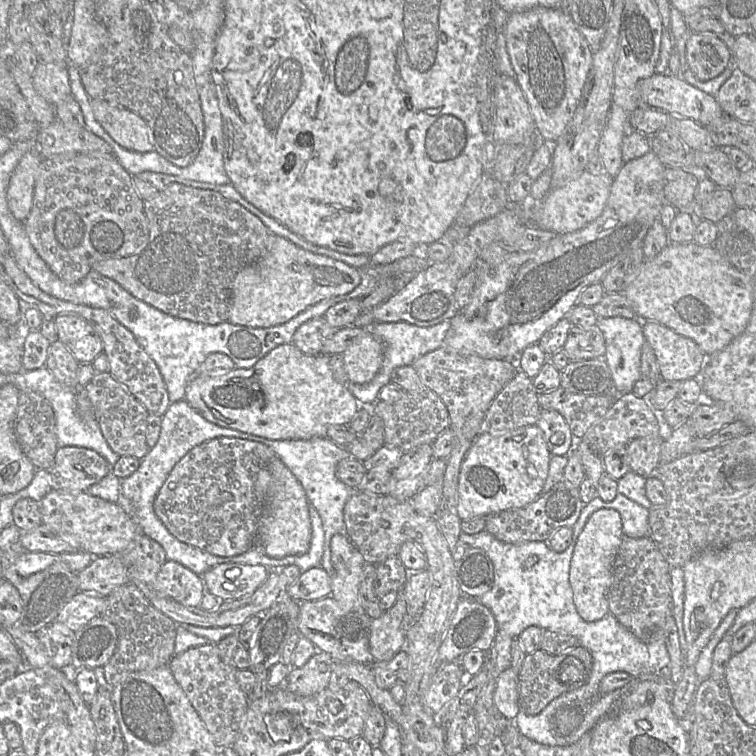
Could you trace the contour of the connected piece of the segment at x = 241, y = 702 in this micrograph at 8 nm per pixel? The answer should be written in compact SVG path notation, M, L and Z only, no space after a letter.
M216 643L190 648L174 657L168 666L192 706L221 749L231 747L242 725L249 704L248 696L240 689L236 680L237 668L233 663L224 663Z

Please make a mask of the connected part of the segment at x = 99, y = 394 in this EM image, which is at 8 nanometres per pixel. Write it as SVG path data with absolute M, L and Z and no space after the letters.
M96 372L84 386L94 409L94 415L111 449L119 456L141 460L150 450L147 445L147 409L121 385L110 372Z

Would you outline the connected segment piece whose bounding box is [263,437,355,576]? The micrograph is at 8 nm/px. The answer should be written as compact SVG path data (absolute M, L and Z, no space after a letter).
M263 437L263 441L264 444L274 450L285 466L297 478L305 490L309 504L318 511L325 535L324 551L319 566L332 576L334 568L331 562L331 538L338 533L347 535L343 510L348 498L355 490L341 482L335 473L339 461L351 456L349 451L326 437L314 437L307 440L271 440Z

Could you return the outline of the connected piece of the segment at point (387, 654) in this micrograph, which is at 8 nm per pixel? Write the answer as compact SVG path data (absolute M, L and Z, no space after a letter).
M401 590L395 604L379 618L372 619L369 631L369 650L373 662L390 660L405 647L401 622L406 614L406 601Z

